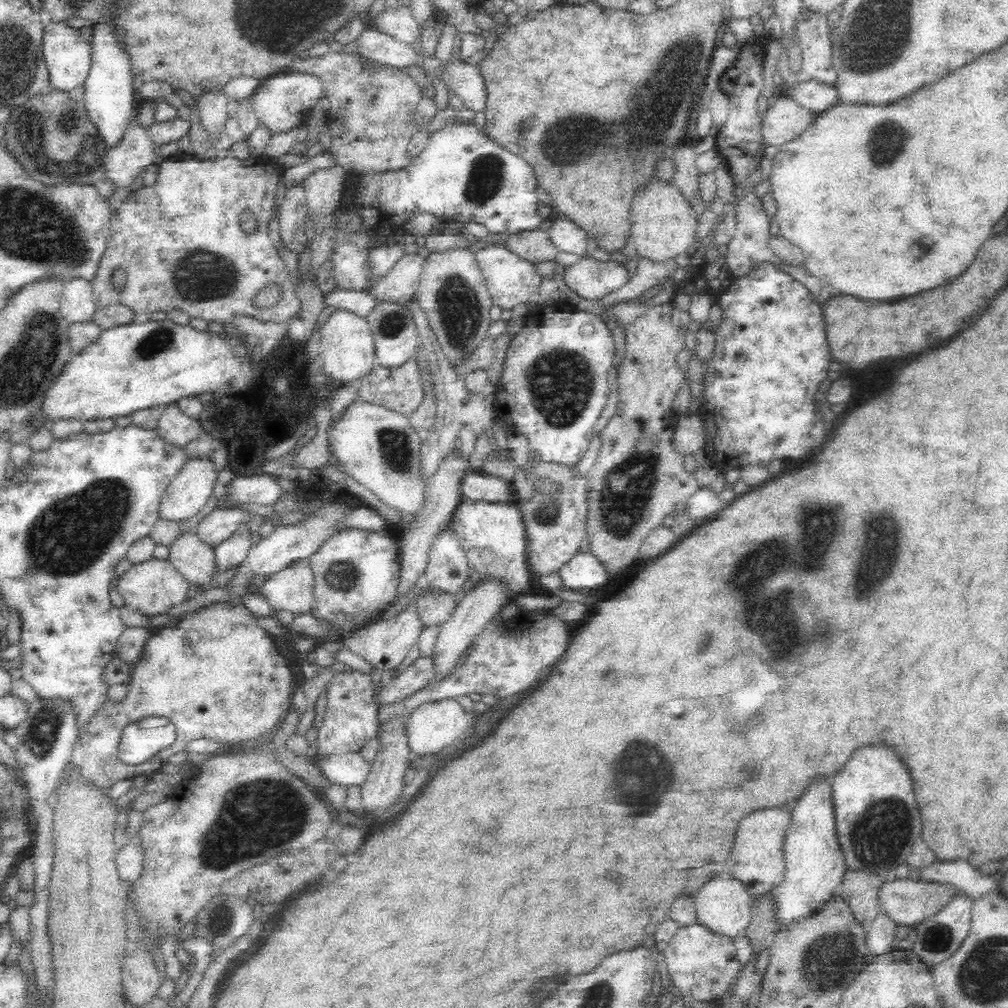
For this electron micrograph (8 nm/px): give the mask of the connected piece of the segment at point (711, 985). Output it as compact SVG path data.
M702 923L679 927L663 953L668 977L673 981L675 990L682 992L685 1002L724 1000L742 972L734 941L734 937L716 933Z

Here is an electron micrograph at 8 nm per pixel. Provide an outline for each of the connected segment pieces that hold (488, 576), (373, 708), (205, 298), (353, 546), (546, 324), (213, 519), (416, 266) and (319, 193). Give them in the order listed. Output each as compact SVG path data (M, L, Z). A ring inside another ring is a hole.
M463 499L447 529L460 541L467 556L467 570L475 583L494 581L514 598L532 586L534 572L527 555L526 525L516 505Z
M348 670L332 675L326 682L326 710L322 716L322 726L318 731L314 747L320 752L357 752L370 740L376 737L381 718L378 705L374 702L376 683L371 674L360 670Z
M195 155L168 160L159 164L157 179L152 186L142 187L140 200L134 202L132 193L120 207L111 214L110 236L99 264L98 272L89 282L96 306L106 306L108 302L123 302L135 312L151 314L179 306L190 317L225 323L231 322L237 313L245 313L258 321L290 321L301 311L301 300L294 293L292 284L284 280L284 265L277 249L268 235L270 220L279 216L278 180L282 167L265 155L250 156L245 160L232 157L198 159ZM248 210L257 219L259 227L254 234L246 236L240 230L238 218ZM116 270L126 272L126 283L116 288L112 276ZM274 287L278 296L270 306L258 306L256 295L265 288Z
M348 527L309 556L314 575L314 601L310 612L323 618L338 618L340 612L380 611L397 596L401 558L392 537L358 527Z
M556 302L553 305L545 306L539 304L531 311L524 327L512 338L503 363L502 376L499 382L499 415L505 417L508 426L514 433L522 433L529 440L532 449L539 451L543 462L554 462L574 465L585 455L591 441L593 427L606 405L609 396L609 385L607 384L607 371L613 363L615 353L615 341L606 320L594 312L579 310L566 302Z
M216 507L196 524L193 531L204 544L215 547L236 532L242 522L249 522L251 517L239 507Z
M418 253L403 254L389 273L373 288L377 299L404 304L406 298L415 296L419 289L423 260Z
M342 167L316 171L307 177L308 206L313 212L333 212L344 196Z

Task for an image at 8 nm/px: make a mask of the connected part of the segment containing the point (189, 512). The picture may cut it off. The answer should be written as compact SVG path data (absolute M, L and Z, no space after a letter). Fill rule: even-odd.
M210 457L187 459L164 493L159 516L178 522L197 514L214 496L221 469Z

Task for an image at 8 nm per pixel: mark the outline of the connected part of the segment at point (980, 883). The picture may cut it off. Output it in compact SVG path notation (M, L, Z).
M964 860L935 861L915 871L918 872L920 881L951 882L962 887L962 891L970 894L973 900L989 893L997 893L998 875L993 873L982 876L981 872L971 868L971 865Z

